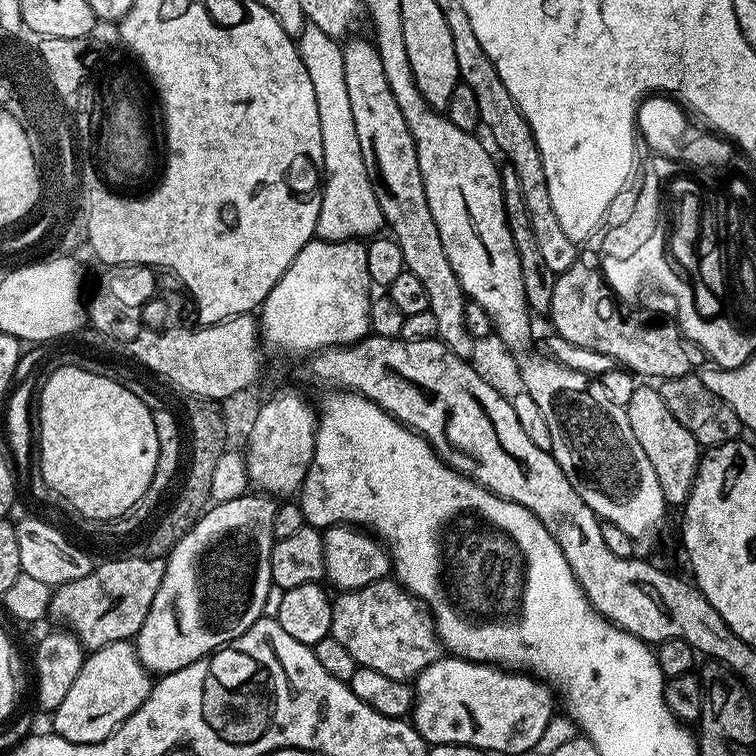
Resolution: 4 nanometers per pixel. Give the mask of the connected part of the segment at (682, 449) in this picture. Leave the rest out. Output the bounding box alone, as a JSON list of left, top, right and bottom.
[627,386,702,506]

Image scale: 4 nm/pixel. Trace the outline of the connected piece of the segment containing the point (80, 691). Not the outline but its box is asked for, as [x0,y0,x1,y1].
[51,640,153,744]

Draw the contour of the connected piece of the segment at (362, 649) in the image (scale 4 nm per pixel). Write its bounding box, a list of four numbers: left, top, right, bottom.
[330,578,442,681]

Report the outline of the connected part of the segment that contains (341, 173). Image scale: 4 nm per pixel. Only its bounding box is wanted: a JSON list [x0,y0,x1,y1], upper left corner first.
[298,23,385,242]

